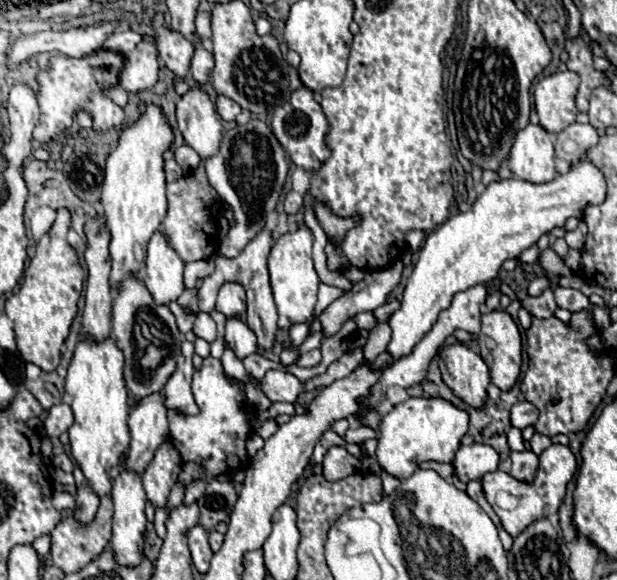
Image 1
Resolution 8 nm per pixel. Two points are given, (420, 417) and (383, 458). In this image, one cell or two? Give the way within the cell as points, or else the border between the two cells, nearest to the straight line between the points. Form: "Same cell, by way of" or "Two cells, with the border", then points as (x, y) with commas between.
Same cell, by way of (397, 436)

